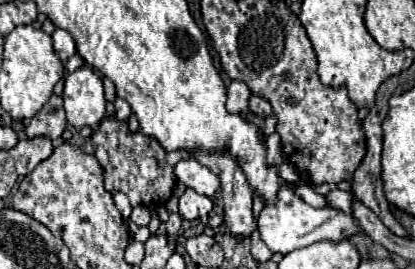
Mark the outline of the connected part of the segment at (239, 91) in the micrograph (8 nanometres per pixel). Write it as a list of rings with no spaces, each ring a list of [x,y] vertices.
[[[231,81],[231,85],[227,87],[227,111],[245,117],[249,113],[249,97],[251,91],[243,81]]]

